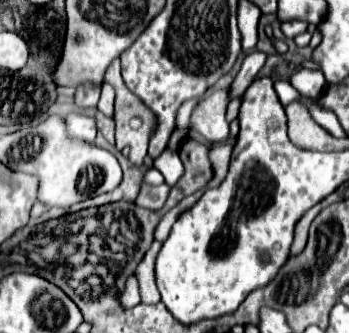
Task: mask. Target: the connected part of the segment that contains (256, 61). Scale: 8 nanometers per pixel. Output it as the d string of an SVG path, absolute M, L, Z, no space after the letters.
M250 52L250 54L246 54L246 58L242 60L242 66L240 66L240 72L236 74L234 82L228 88L228 100L234 100L234 98L238 98L238 96L244 94L244 90L250 86L250 82L262 70L264 62L266 62L266 54L262 54L262 52Z

